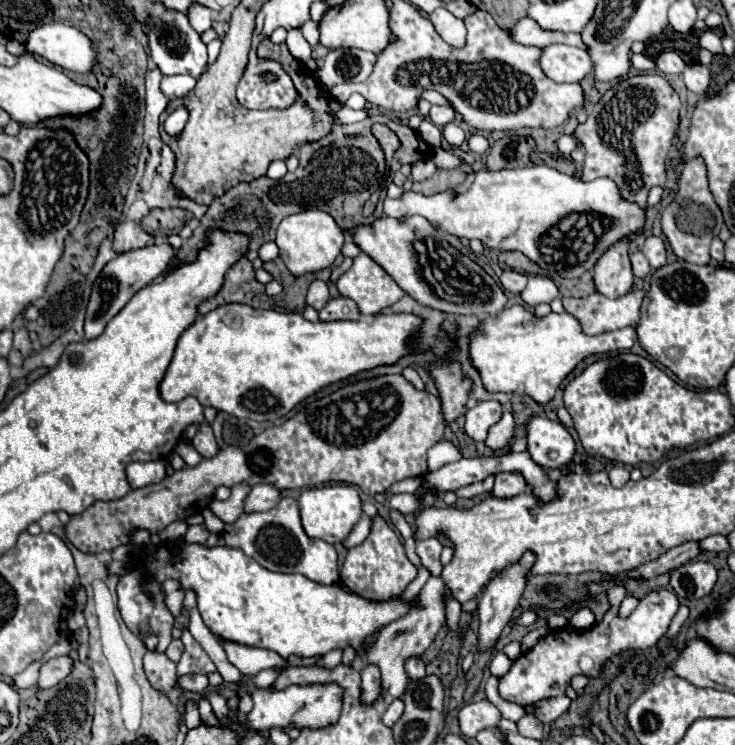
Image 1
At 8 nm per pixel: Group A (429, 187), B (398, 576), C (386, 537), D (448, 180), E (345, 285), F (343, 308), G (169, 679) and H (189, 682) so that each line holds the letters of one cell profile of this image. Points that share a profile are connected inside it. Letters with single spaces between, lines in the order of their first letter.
A D
B C
E
F
G
H

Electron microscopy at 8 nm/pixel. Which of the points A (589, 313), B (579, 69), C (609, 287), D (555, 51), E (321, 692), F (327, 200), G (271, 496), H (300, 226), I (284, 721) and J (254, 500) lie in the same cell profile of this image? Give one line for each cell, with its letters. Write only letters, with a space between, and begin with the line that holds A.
A
B D
C
E I
F
G J
H

